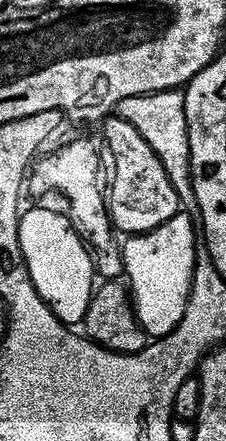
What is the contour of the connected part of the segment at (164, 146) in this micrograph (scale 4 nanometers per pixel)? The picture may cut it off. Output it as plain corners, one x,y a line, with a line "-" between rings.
171,88
161,92
147,92
130,98
122,98
114,106
115,115
130,122
150,144
150,149
162,162
170,182
180,199
180,207
194,218
196,229
202,229
202,218
198,210
198,198
194,198
192,185
192,167
190,166
190,146
188,145
188,127
186,126
186,110
184,109
183,91

